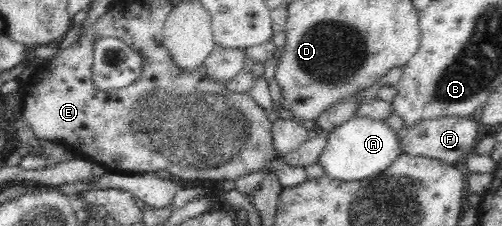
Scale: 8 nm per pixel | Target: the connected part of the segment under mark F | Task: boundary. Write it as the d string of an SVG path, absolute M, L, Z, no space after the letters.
M437 117L434 119L422 120L412 126L404 126L398 134L398 144L404 153L413 156L430 157L440 161L456 164L469 154L474 153L473 149L478 143L477 117Z

